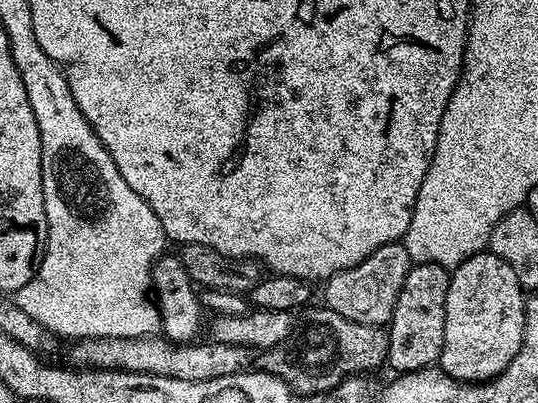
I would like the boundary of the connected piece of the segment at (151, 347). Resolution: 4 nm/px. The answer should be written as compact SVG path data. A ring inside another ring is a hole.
M163 336L144 338L110 338L91 344L92 359L99 368L118 368L140 372L145 375L172 377L180 381L204 381L212 377L234 375L245 370L251 363L251 350L247 347L224 345L213 341L196 341L189 344L176 344Z

